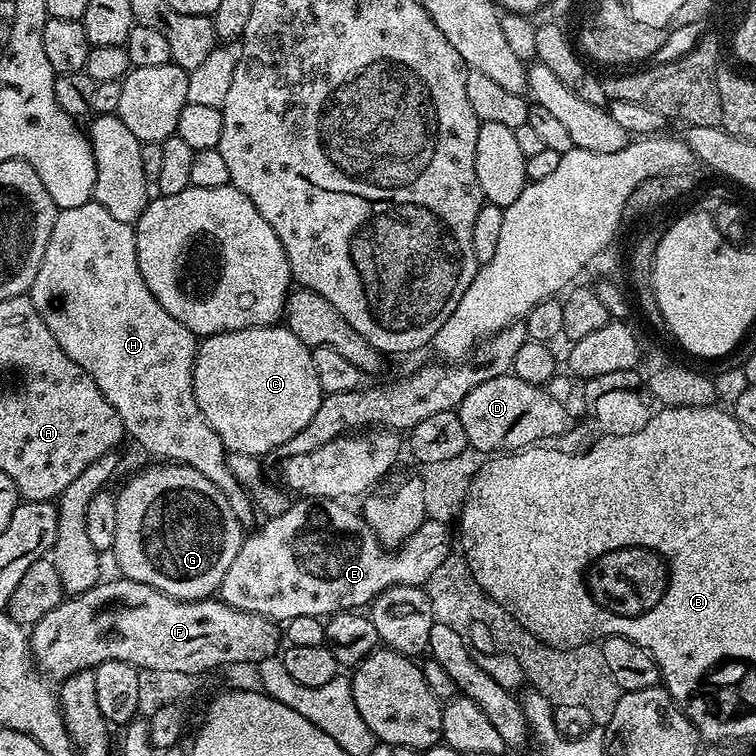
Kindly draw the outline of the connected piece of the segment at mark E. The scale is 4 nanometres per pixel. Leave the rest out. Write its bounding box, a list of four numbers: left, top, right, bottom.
[218,498,449,622]

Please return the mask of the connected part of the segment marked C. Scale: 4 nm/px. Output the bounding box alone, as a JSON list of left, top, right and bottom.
[192,326,325,458]

